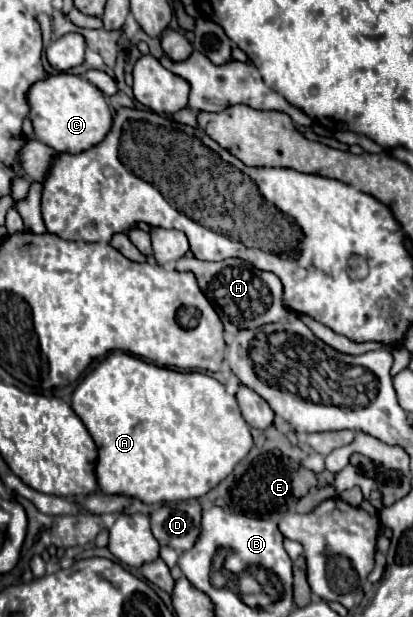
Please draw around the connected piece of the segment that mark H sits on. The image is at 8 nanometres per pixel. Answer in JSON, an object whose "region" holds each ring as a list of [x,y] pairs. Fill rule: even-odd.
{"region":[[[182,256],[176,262],[176,270],[188,270],[198,278],[198,284],[204,292],[204,296],[210,300],[218,316],[222,318],[222,324],[226,332],[236,334],[244,328],[258,328],[270,322],[284,322],[292,316],[296,316],[292,310],[286,310],[286,304],[282,302],[282,282],[276,274],[258,270],[250,262],[244,262],[240,258],[226,258],[220,262],[204,262],[198,258]]]}

